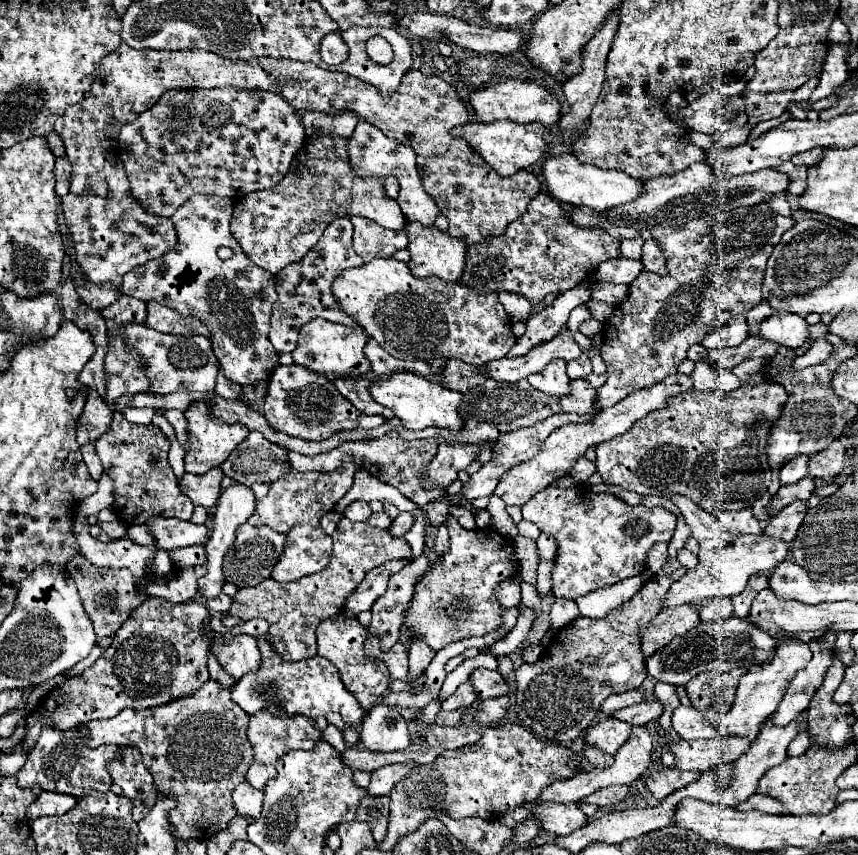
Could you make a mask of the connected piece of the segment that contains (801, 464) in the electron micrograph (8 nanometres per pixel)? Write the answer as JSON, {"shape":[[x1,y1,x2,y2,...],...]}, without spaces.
{"shape":[[805,454,793,458,791,462,785,462,783,468,780,469,781,484,793,484,797,482,797,478,805,478,807,468,809,468,809,456,805,456]]}

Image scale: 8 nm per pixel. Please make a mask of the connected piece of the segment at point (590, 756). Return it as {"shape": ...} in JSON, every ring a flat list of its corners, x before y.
{"shape":[[583,746,583,754,585,758,595,766,595,768,607,768,613,762,613,756,595,748,595,746]]}

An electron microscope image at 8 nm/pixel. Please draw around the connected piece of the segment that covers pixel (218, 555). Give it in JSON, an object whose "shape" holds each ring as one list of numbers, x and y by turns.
{"shape":[[235,484,235,486,229,486,223,490,221,498,219,498,219,504,217,504,217,510,215,510,215,520,213,520,213,534,211,538,207,540,205,544,205,552,207,552,207,574,203,578,199,578,199,594,203,598,215,598,221,594,223,586,225,586,225,578,223,578,223,558,225,554,229,552,229,548,233,546,235,542,235,530,247,522,247,518,253,514,255,510,255,496,251,492,249,486,243,486,243,484]]}

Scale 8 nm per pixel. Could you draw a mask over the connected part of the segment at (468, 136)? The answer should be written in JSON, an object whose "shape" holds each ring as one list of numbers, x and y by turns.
{"shape":[[497,120,491,124,485,122,467,122,465,126,459,126,455,130,455,134,463,136,471,148,475,148,485,160,487,164,491,164,501,176,511,176,521,168,527,168,535,162,539,162,543,158,543,154,547,152,547,146,551,142,551,132,547,126,539,126,537,122,529,122,529,124,517,124,511,120]]}

